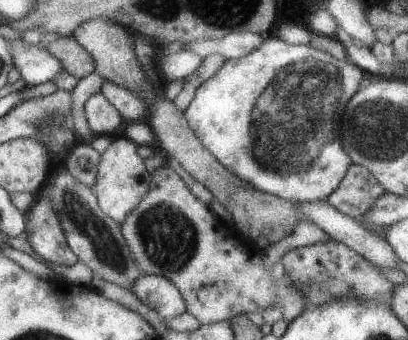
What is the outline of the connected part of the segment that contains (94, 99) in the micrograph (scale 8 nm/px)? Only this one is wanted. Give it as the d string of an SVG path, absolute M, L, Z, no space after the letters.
M99 91L90 95L82 104L88 129L100 136L112 137L121 127L122 117Z

